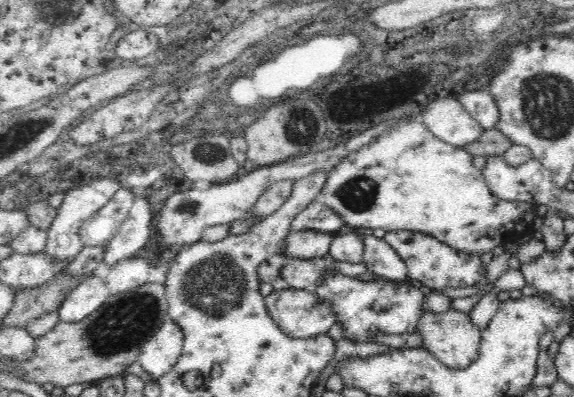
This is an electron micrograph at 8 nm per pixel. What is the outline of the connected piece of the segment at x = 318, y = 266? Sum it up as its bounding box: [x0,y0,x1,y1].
[280,256,338,289]

